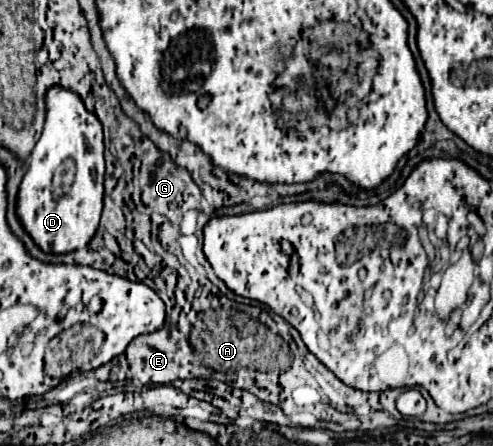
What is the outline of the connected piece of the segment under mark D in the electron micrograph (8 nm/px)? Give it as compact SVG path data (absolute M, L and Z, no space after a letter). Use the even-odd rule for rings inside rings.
M50 87L46 91L44 131L28 157L28 171L26 171L20 191L18 191L18 203L16 203L18 219L22 221L24 229L32 235L32 239L40 245L40 249L46 253L50 253L50 251L52 253L70 253L80 247L86 247L98 229L102 197L104 197L102 183L104 183L104 137L102 137L100 119L96 119L96 115L92 115L84 107L84 101L74 91L68 91L66 87ZM66 157L72 157L76 161L76 177L74 177L70 191L66 195L62 195L60 199L54 199L52 197L52 173Z

